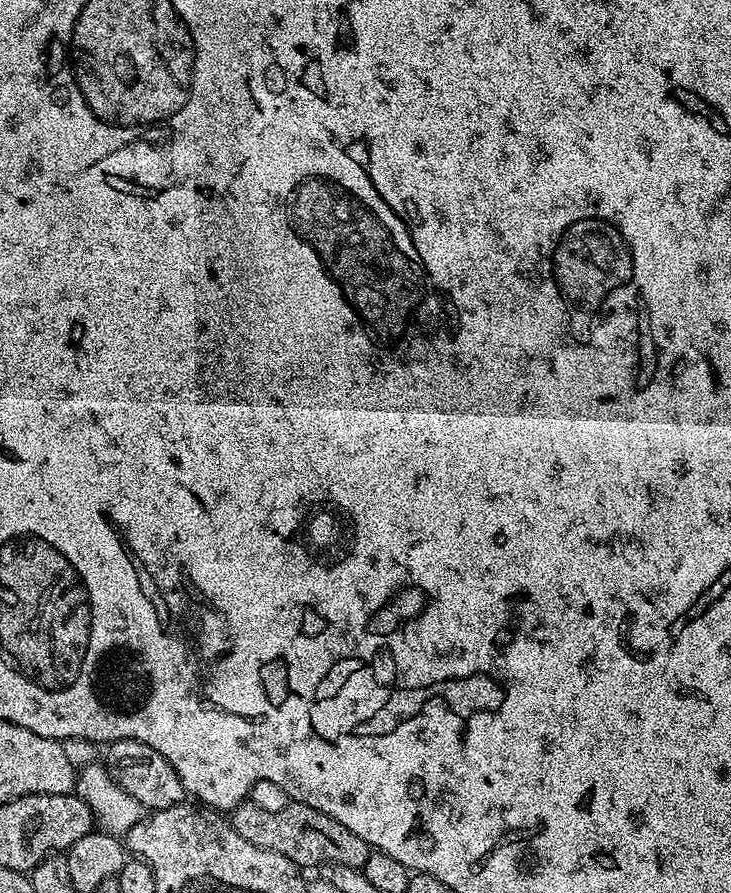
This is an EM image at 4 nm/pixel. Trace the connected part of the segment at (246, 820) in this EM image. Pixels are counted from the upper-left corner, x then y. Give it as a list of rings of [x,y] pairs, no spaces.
[[[245,800],[237,808],[231,809],[230,823],[246,842],[254,842],[254,846],[262,846],[262,850],[274,850],[274,854],[282,854],[282,858],[290,858],[301,869],[307,870],[315,864],[327,866],[350,866],[363,869],[370,851],[368,843],[358,834],[346,830],[342,822],[334,822],[330,814],[322,814],[322,810],[314,810],[314,806],[289,802],[286,810],[267,811],[254,806],[252,800]]]

